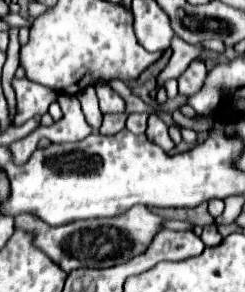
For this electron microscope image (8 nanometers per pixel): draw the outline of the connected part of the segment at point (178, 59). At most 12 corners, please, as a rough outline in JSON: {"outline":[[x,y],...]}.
{"outline":[[174,38],[172,58],[158,74],[158,86],[178,78],[192,60],[202,56],[202,46]]}

